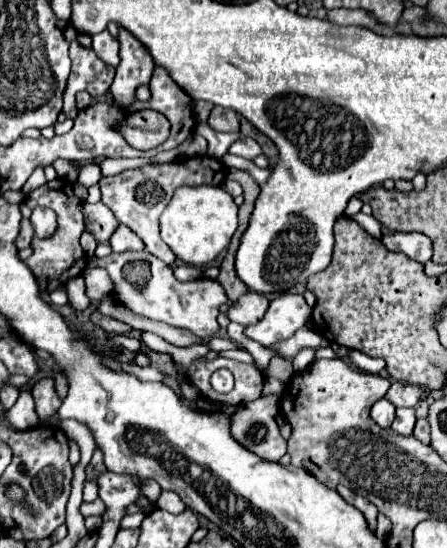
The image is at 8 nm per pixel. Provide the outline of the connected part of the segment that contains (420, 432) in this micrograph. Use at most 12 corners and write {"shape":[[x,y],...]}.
{"shape":[[417,418],[413,434],[423,444],[429,444],[429,422]]}

